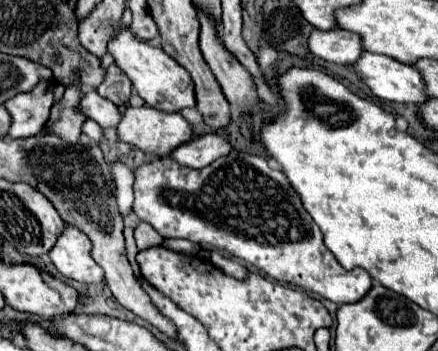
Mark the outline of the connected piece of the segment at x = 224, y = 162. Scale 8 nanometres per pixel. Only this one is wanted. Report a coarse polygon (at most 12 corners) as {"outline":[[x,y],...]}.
{"outline":[[232,151],[134,169],[140,221],[344,305],[346,271],[280,169]]}

